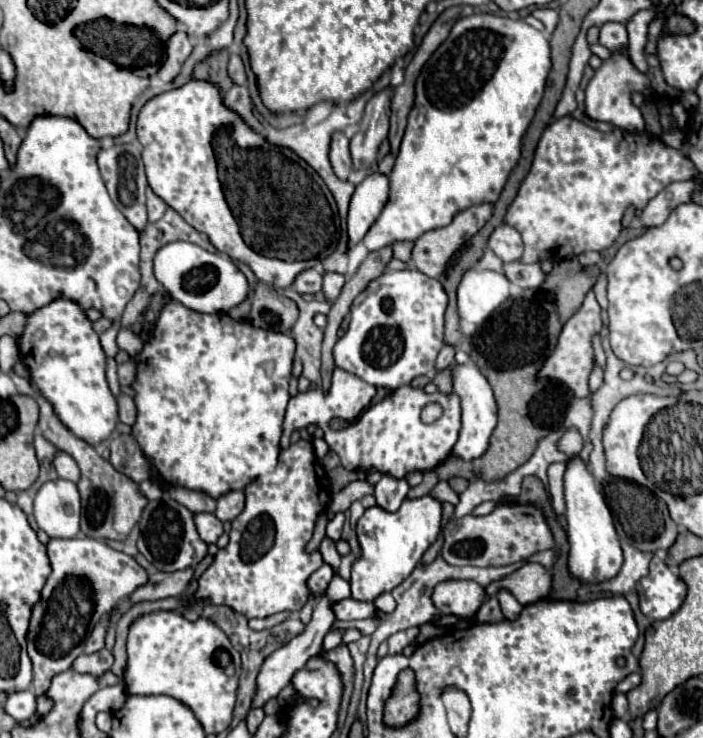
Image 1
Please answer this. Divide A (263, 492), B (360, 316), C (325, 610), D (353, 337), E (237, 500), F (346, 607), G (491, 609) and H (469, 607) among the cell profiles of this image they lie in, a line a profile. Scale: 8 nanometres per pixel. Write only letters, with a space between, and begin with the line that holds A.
A
B D
C
E
F
G
H

